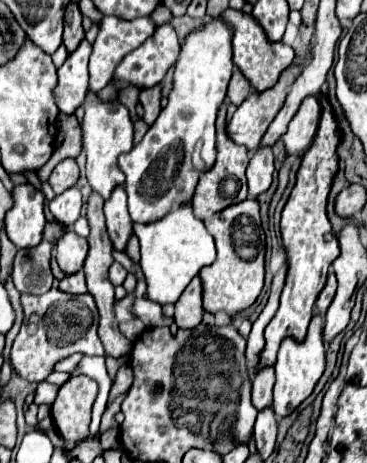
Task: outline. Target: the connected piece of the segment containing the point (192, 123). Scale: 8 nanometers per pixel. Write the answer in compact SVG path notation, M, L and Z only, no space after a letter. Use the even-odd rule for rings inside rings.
M210 17L202 29L188 33L188 37L180 45L180 53L174 63L172 91L168 95L168 105L160 111L158 119L150 125L144 139L134 145L130 153L124 153L120 161L120 169L126 175L124 189L128 193L128 209L130 217L138 223L152 223L162 219L170 207L182 205L192 199L200 171L192 163L194 147L200 139L204 139L202 159L204 169L210 169L216 161L216 129L214 121L220 105L226 99L226 87L232 77L232 33L226 21L218 17ZM170 149L182 151L182 161L178 165L176 175L162 175L162 163ZM154 191L154 193L148 193Z

